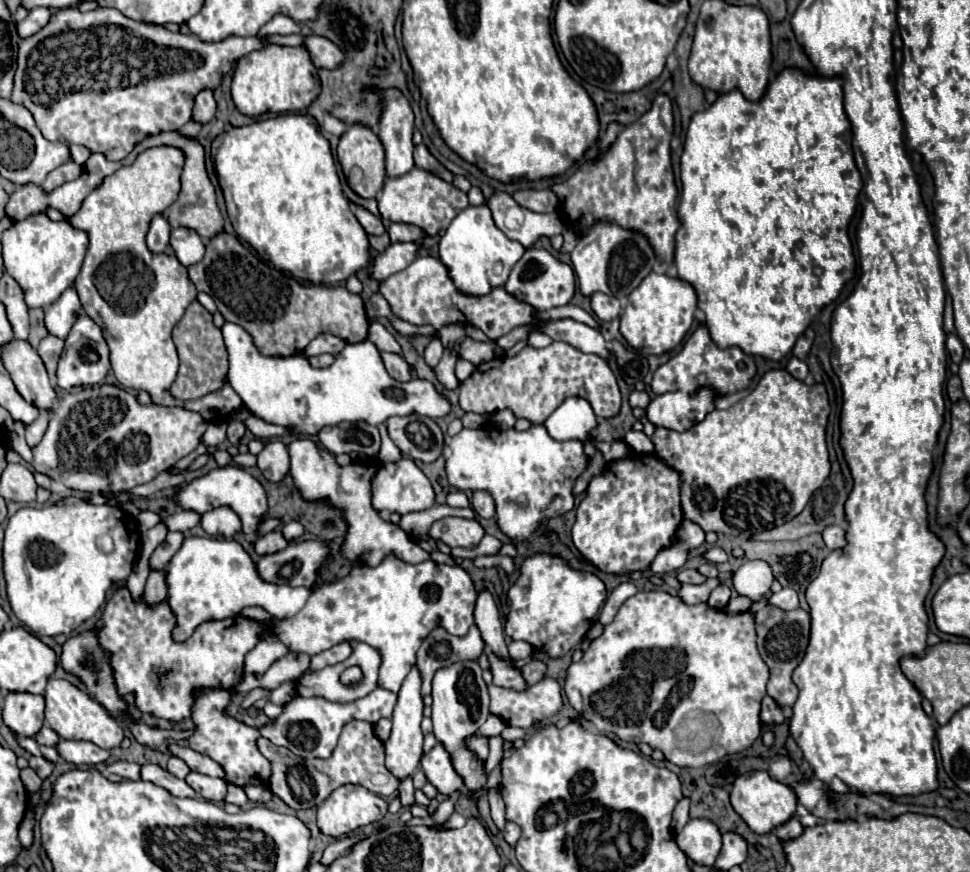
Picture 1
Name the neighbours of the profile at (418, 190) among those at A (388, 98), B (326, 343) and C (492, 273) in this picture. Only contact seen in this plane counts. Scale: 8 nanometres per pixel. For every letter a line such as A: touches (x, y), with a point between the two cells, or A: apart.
A: touches (400, 175)
B: apart
C: touches (455, 216)

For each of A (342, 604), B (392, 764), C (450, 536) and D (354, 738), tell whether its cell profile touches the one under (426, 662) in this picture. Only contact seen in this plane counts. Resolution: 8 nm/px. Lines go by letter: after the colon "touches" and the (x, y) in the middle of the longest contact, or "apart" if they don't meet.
A: touches (447, 633)
B: touches (421, 679)
C: apart
D: apart

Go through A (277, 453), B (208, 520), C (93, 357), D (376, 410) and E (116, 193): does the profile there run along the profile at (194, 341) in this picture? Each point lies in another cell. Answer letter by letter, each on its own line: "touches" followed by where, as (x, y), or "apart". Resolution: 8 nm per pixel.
A: apart
B: apart
C: apart
D: touches (226, 352)
E: touches (178, 364)

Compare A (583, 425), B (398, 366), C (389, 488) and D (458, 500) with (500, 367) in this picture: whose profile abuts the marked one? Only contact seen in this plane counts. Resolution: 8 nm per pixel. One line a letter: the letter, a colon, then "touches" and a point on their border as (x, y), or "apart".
A: touches (570, 397)
B: apart
C: apart
D: apart

